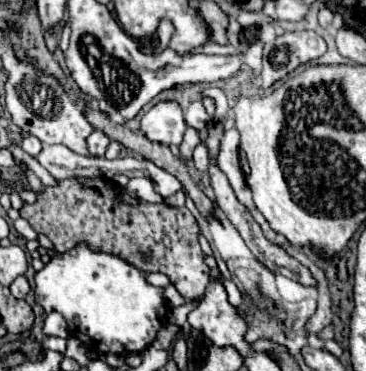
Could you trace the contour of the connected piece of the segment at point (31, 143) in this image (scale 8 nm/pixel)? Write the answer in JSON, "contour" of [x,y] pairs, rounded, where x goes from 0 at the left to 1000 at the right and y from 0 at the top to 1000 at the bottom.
{"contour":[[[82,364],[82,369],[71,369],[66,380],[60,380],[60,391],[55,391],[77,418],[87,418],[87,423],[98,423],[109,407],[115,407],[115,380],[109,375],[98,375],[93,364]]]}

